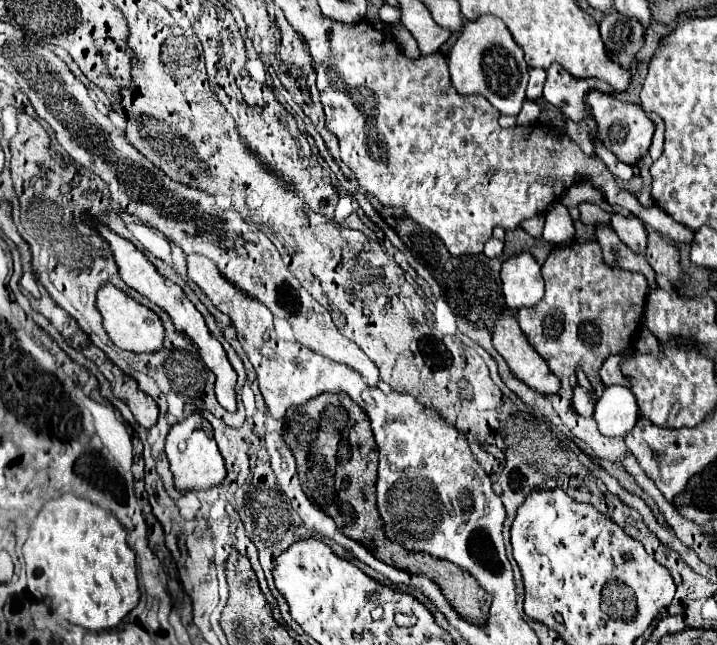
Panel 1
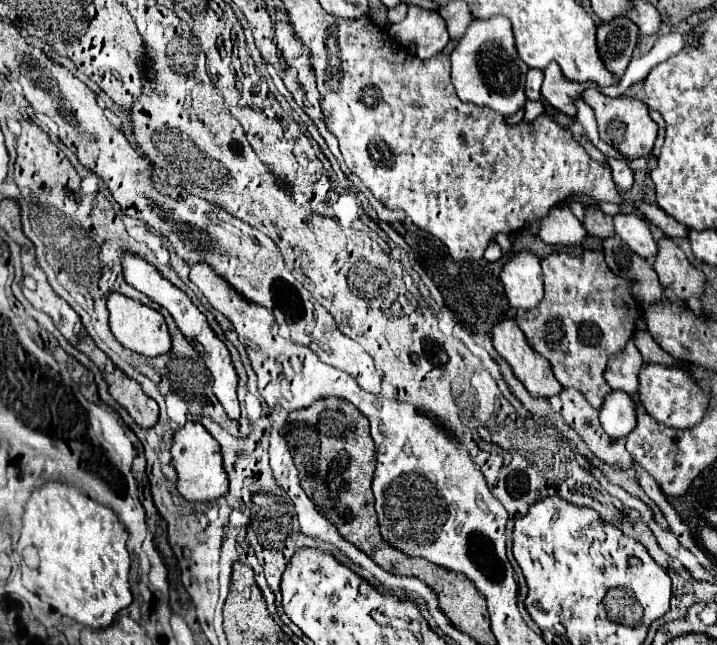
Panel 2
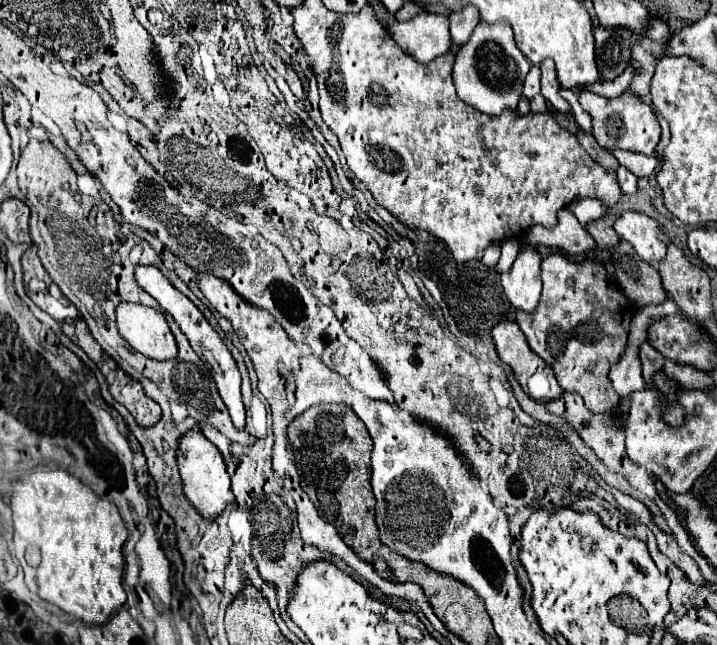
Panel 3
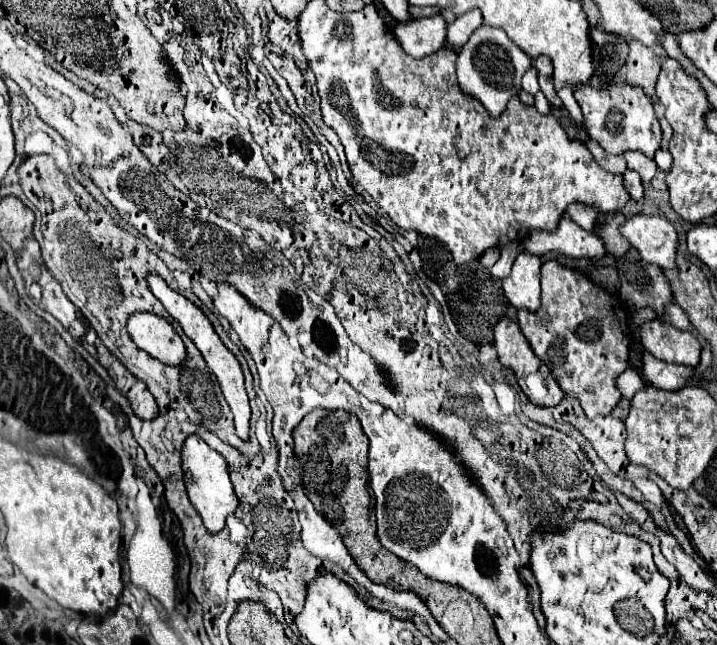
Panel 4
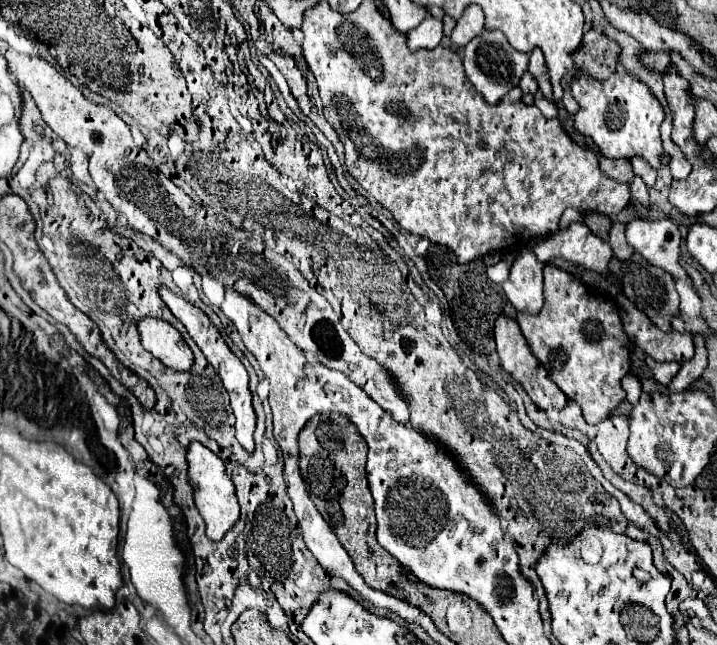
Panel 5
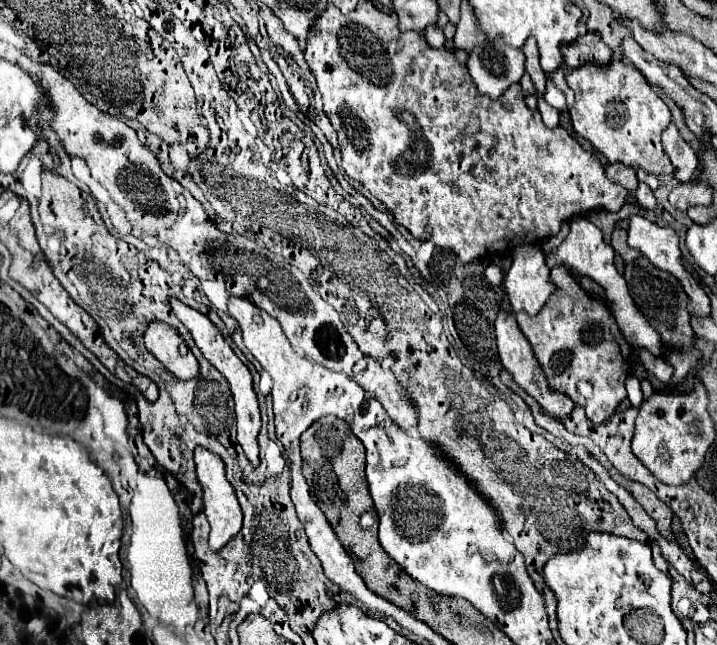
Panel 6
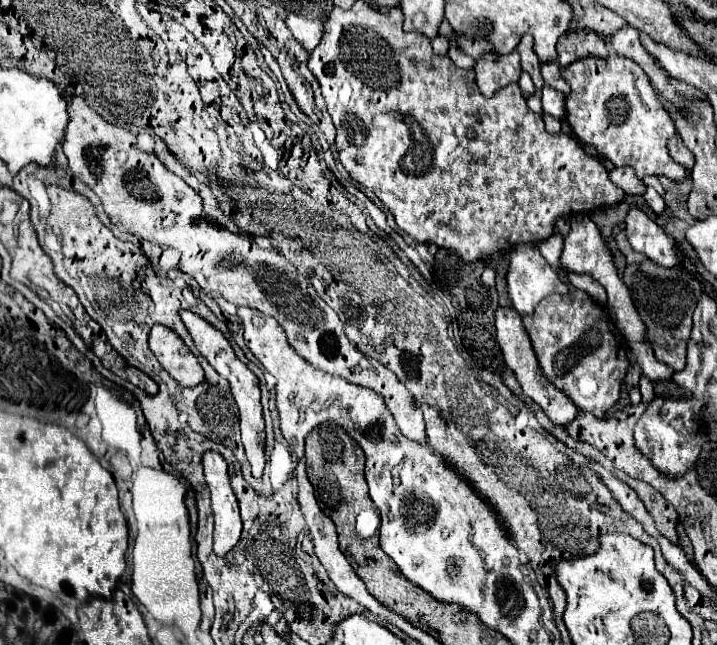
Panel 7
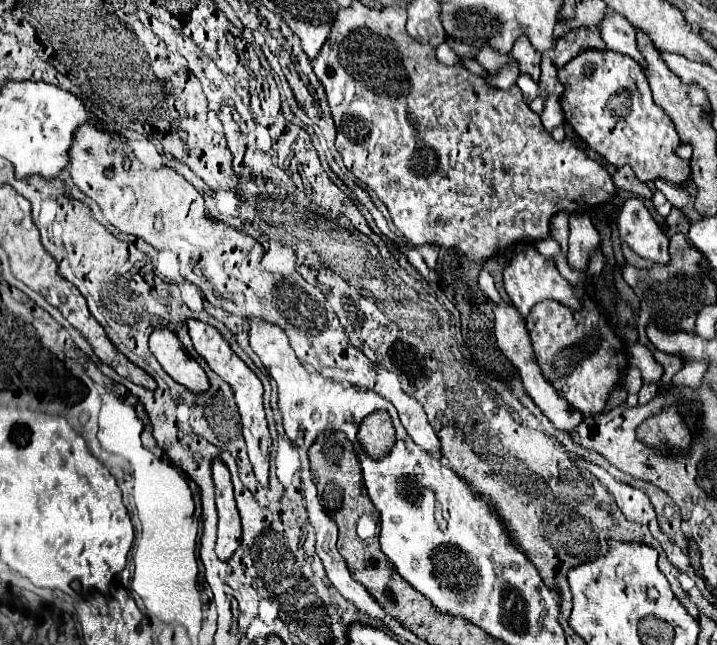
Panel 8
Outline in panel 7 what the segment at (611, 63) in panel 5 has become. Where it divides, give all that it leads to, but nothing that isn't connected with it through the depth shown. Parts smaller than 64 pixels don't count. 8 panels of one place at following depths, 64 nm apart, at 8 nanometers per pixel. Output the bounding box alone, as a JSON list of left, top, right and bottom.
[558,30,608,68]

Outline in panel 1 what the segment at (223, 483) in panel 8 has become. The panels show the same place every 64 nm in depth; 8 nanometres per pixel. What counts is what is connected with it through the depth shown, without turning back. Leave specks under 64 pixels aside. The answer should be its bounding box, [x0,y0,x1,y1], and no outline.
[166,414,226,492]

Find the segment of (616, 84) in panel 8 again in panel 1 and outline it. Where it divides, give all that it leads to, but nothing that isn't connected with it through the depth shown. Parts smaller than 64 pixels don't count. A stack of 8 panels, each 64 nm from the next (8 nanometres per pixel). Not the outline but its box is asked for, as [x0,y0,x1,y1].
[586,88,654,166]

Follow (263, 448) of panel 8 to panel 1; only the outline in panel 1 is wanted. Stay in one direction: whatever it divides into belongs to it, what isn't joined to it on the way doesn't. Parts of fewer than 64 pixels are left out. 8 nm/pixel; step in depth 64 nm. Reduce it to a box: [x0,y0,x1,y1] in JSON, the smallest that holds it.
[96,224,236,412]

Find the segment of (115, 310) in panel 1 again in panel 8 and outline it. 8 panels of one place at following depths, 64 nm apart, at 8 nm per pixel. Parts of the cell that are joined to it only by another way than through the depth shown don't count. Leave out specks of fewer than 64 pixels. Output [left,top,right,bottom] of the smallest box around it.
[150,328,210,394]

